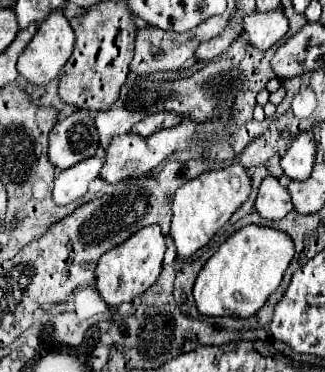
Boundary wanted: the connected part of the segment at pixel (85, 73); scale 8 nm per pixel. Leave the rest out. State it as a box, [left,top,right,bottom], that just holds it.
[61,1,137,111]

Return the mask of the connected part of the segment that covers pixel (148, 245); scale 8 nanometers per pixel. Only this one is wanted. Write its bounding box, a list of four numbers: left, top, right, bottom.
[97,225,165,307]

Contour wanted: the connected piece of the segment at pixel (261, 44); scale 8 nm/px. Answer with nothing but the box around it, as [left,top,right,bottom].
[243,9,289,51]

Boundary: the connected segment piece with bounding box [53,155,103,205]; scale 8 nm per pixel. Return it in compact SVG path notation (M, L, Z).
M95 155L95 157L89 157L87 161L81 161L79 165L73 165L71 169L57 171L53 179L53 201L57 205L67 205L77 197L85 195L89 189L89 183L99 177L101 165L103 165L103 159Z

